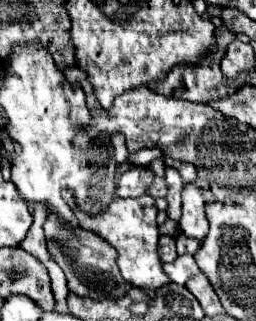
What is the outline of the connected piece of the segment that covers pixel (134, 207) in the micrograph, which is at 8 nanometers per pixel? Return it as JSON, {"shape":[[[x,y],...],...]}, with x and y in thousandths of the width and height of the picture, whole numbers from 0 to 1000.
{"shape":[[[246,592],[238,598],[254,629],[285,648],[309,704],[340,723],[387,729],[410,754],[426,754],[449,779],[457,779],[457,829],[473,860],[527,897],[559,903],[566,916],[582,916],[598,928],[598,916],[613,910],[613,897],[629,897],[637,885],[668,879],[652,866],[652,854],[637,847],[637,816],[613,791],[613,748],[621,748],[621,723],[613,723],[613,648],[605,648],[605,623],[582,604],[559,604],[543,617],[449,617],[418,654],[387,660],[379,673],[332,667],[324,654],[301,648],[301,617],[285,604],[285,592]]]}

